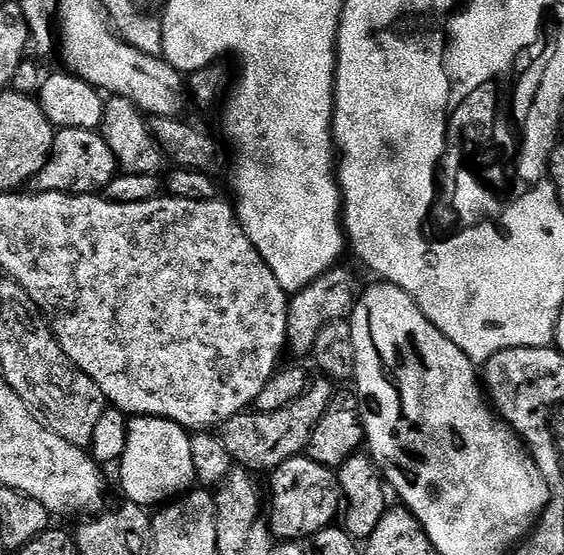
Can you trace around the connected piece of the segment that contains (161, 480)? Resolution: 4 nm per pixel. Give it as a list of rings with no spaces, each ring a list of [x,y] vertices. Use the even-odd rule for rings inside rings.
[[[132,417],[128,422],[126,451],[118,462],[118,468],[120,485],[131,504],[159,506],[193,488],[192,483],[197,480],[197,454],[193,438],[189,430],[176,421],[161,417]]]

